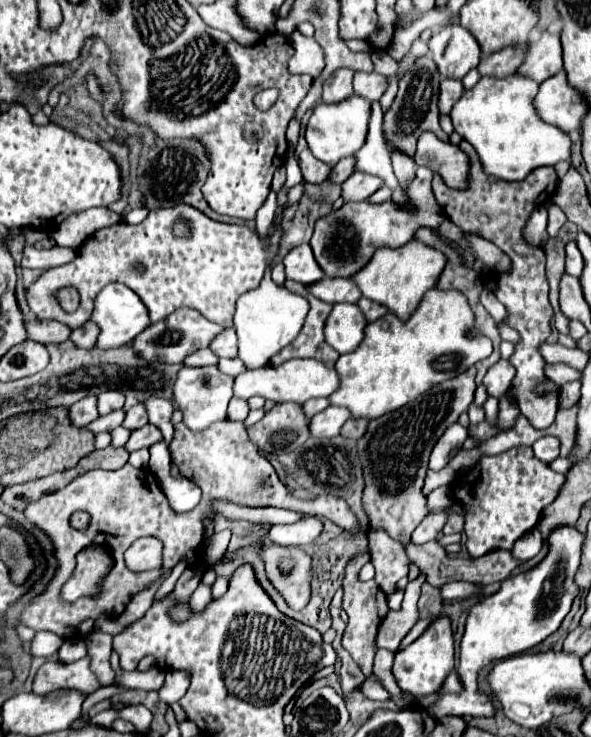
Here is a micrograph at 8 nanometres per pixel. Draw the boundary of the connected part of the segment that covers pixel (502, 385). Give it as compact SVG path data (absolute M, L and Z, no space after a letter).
M498 360L484 376L484 386L490 396L502 398L508 390L510 380L514 378L514 366L508 360Z

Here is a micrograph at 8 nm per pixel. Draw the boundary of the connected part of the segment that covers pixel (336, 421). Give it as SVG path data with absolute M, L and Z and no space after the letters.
M328 406L326 410L322 410L314 418L310 418L310 422L308 422L310 436L314 436L314 438L334 438L348 418L350 418L348 410L338 408L338 406Z

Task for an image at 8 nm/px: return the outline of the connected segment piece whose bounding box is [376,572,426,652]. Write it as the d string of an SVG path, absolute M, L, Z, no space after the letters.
M420 572L418 578L408 582L402 608L400 610L388 610L388 614L382 620L382 626L378 630L378 636L376 636L378 648L386 648L386 650L392 650L392 652L398 650L400 640L410 632L410 628L418 620L416 602L418 602L418 596L420 596L420 586L424 582L426 582L426 574Z

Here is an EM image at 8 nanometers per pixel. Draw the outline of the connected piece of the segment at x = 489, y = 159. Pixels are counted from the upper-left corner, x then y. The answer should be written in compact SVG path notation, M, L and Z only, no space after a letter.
M512 74L496 80L484 76L454 104L450 112L454 130L474 146L486 174L514 182L526 178L536 166L552 166L560 160L570 160L570 138L560 128L538 118L532 106L536 92L538 84L528 78Z

